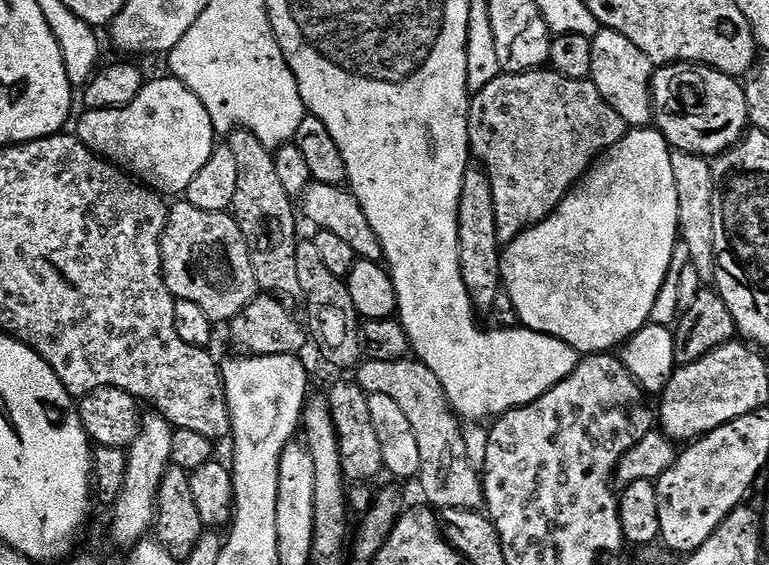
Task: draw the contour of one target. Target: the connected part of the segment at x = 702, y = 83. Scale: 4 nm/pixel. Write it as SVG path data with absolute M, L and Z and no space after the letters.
M665 64L652 73L654 124L677 152L715 158L744 139L750 128L744 84L704 64Z

